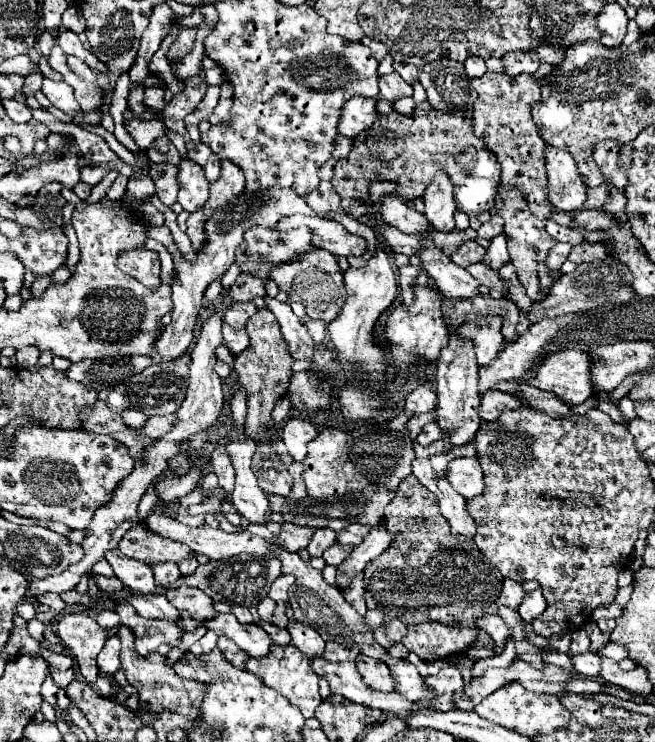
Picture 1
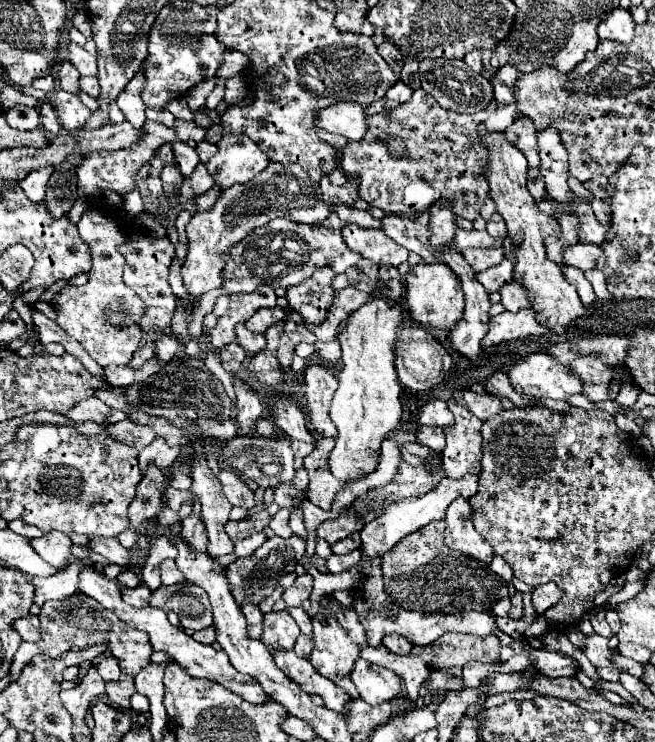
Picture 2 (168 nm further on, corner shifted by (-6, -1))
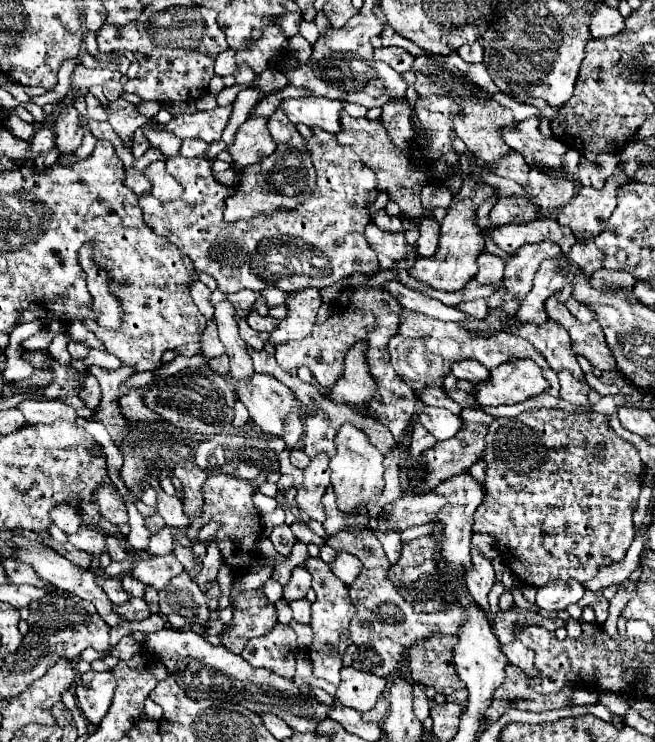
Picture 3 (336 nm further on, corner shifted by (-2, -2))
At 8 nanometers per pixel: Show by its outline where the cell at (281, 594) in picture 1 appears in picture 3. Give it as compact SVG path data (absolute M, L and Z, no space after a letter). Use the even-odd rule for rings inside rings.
M295 567L293 575L291 575L291 581L283 589L283 597L287 601L303 599L309 589L311 589L311 575L309 575L309 571L305 567Z

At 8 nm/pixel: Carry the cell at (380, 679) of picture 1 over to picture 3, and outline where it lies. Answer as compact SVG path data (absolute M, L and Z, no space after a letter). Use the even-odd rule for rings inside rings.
M343 667L341 683L337 685L335 699L339 703L343 703L345 707L351 707L351 709L363 713L363 711L369 711L375 707L385 685L387 685L387 681L381 677L357 671L355 667Z

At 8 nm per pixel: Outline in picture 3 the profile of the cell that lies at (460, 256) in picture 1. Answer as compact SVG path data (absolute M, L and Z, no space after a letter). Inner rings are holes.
M483 251L481 257L477 257L477 265L479 265L479 273L477 273L477 281L483 285L497 285L503 279L503 269L505 269L505 261Z

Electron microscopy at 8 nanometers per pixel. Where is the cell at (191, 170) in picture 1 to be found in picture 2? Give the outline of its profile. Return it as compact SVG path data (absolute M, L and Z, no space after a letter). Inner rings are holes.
M175 142L173 144L173 152L175 152L175 164L177 164L179 172L185 178L189 178L195 172L197 164L199 164L197 152L189 144L185 144L185 142Z

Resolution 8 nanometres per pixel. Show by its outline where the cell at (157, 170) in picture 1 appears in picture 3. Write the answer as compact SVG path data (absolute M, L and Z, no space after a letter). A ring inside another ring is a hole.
M155 161L145 169L145 177L151 181L151 195L159 201L175 201L183 189L181 183L167 173L165 161Z

